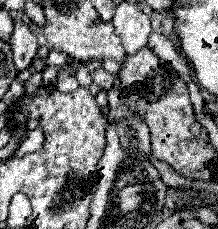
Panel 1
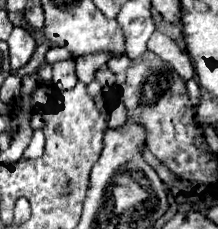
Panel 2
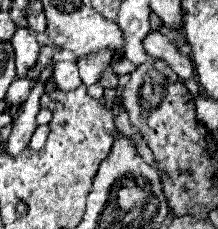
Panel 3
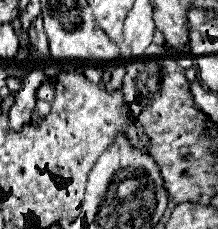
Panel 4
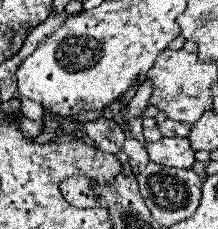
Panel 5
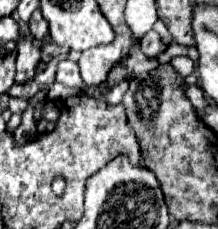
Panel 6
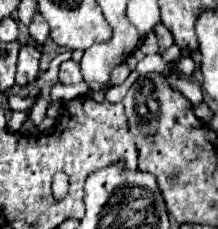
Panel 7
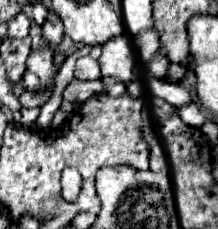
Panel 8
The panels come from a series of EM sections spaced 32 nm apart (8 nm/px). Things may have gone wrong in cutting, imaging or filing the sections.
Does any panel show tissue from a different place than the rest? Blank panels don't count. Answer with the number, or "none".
5

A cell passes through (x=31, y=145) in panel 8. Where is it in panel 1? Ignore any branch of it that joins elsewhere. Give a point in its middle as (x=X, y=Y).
(x=60, y=180)

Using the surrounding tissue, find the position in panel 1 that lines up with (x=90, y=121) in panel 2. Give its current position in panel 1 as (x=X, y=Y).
(x=95, y=118)

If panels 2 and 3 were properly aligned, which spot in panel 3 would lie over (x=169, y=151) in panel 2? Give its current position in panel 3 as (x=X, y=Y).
(x=172, y=151)

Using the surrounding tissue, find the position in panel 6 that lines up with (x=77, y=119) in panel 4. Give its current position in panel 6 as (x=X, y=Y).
(x=78, y=134)

